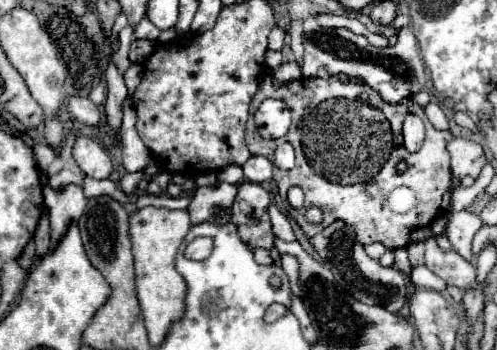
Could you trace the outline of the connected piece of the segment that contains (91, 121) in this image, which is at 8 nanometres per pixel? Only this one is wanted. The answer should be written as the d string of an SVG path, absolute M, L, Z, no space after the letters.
M72 97L68 103L68 111L78 123L88 127L98 127L102 121L100 109L86 97Z

